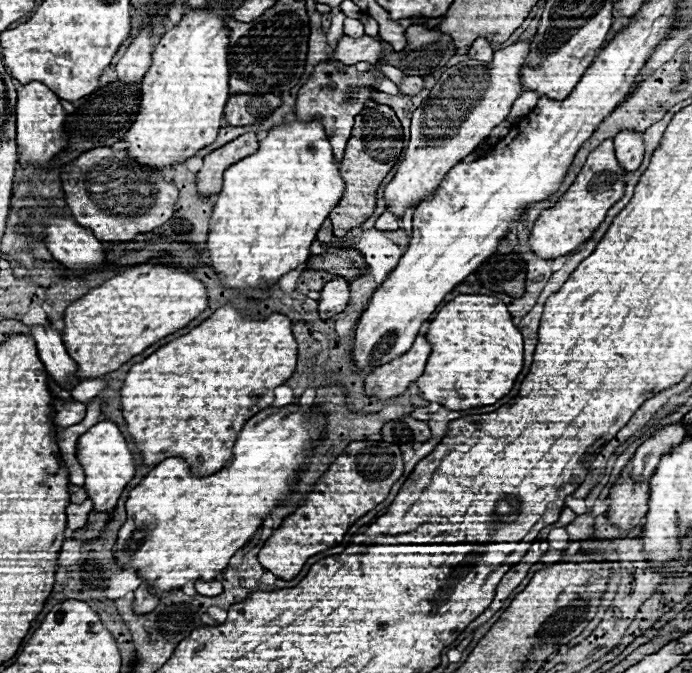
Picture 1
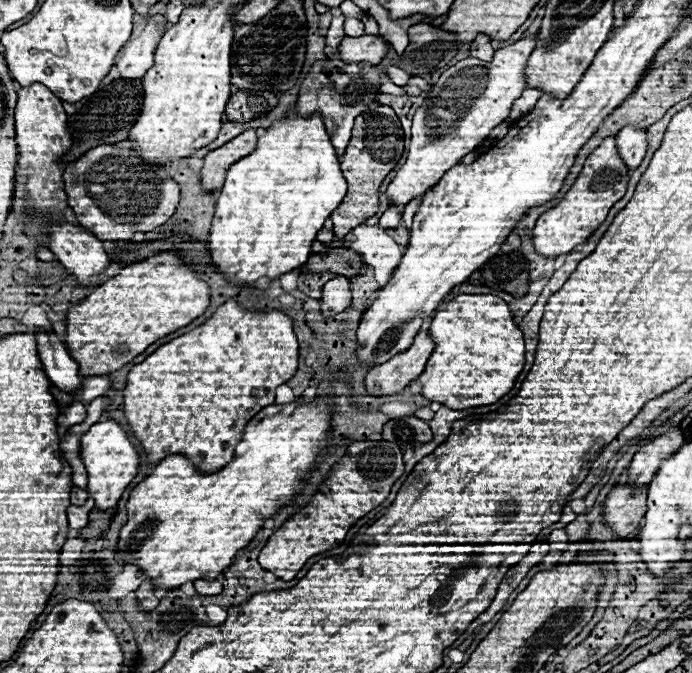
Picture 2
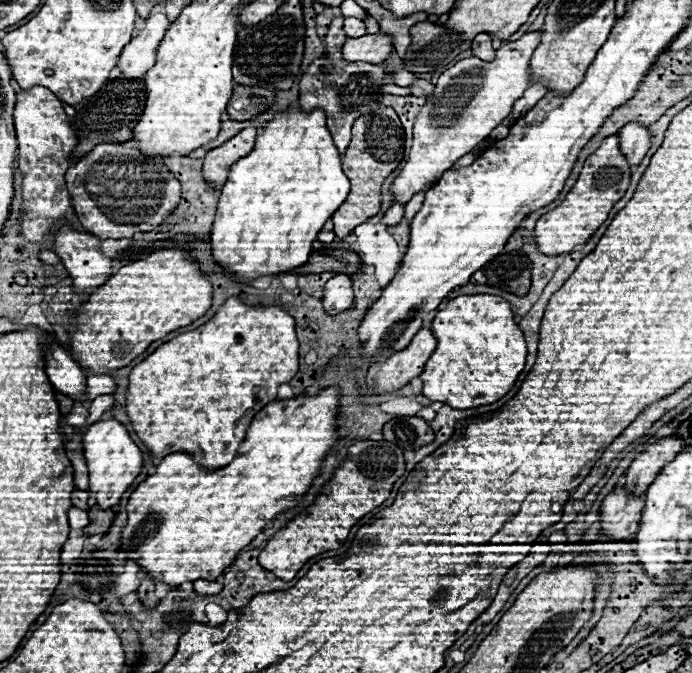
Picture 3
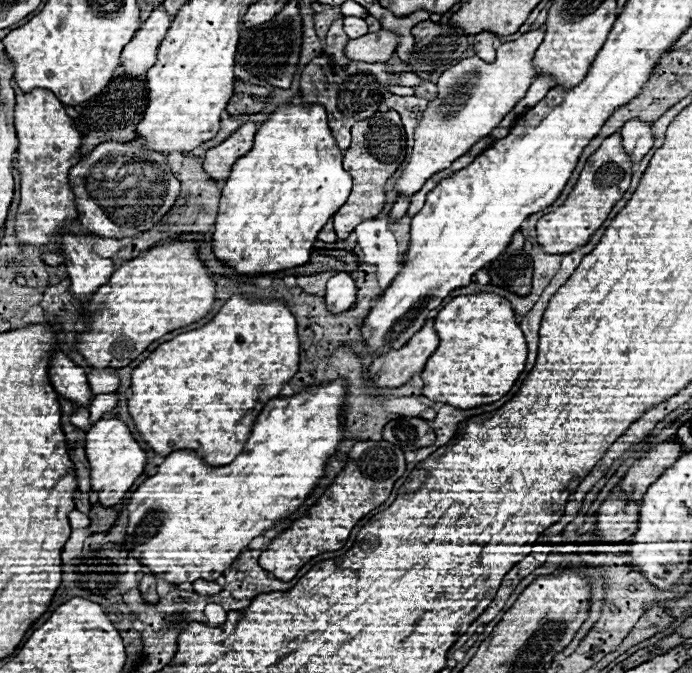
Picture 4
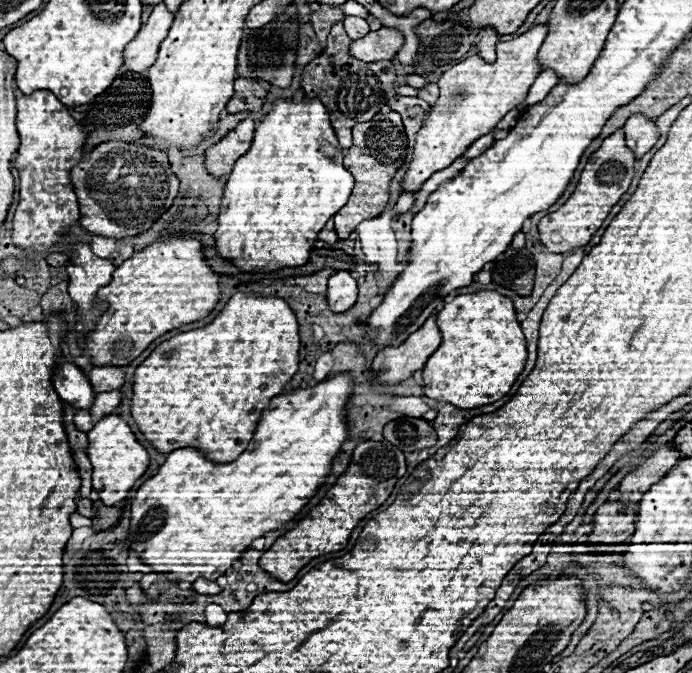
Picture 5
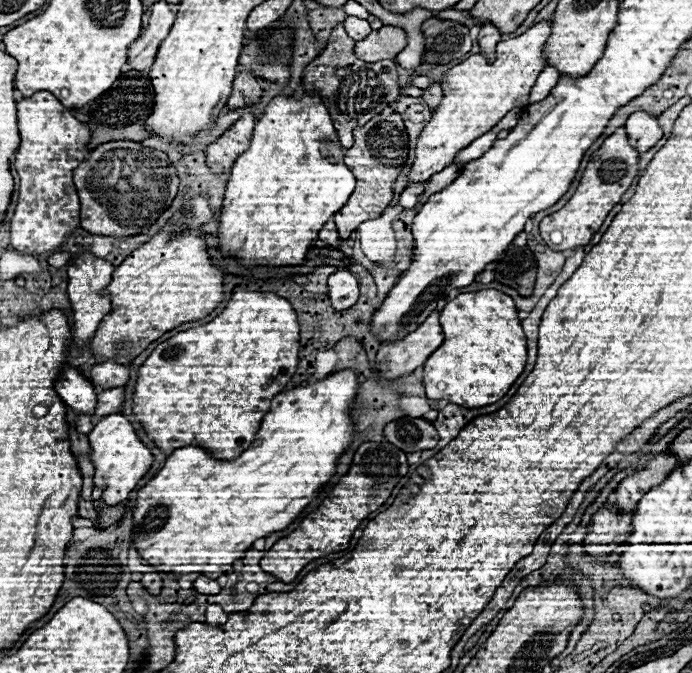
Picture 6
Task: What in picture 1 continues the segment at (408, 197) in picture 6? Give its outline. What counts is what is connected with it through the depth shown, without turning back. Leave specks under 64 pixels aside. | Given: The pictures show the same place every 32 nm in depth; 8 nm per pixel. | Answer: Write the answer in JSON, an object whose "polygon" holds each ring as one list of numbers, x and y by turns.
{"polygon":[[386,210,386,212,378,218,376,226,378,226,378,228,384,228,384,230,396,230,396,228,398,228,398,218,396,218,392,212]]}

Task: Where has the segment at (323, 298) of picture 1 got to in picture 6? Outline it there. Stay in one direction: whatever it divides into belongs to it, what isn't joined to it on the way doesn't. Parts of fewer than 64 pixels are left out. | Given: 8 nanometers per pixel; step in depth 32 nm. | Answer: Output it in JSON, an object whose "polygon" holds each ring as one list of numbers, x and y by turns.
{"polygon":[[340,268,338,272,334,272,328,278,328,286,330,286,330,294,328,296,332,300,332,306,340,308,340,310,354,306,358,296,360,296,358,278,346,268]]}

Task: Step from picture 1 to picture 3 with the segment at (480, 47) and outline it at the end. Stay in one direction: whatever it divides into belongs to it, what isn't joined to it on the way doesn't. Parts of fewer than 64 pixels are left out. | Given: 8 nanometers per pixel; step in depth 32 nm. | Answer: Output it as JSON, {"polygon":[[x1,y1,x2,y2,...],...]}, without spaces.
{"polygon":[[482,32,472,40,472,52,474,56,480,56,480,60,494,60,494,48,492,48,492,36]]}

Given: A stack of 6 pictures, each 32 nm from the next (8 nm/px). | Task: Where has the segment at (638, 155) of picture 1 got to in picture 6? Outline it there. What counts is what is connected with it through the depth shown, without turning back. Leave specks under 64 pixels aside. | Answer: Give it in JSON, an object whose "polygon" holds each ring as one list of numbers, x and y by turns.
{"polygon":[[648,112,630,114,626,128,628,128,628,138,632,140,632,144,636,144,636,150,640,154,652,148,664,134,658,124,658,116,652,116]]}

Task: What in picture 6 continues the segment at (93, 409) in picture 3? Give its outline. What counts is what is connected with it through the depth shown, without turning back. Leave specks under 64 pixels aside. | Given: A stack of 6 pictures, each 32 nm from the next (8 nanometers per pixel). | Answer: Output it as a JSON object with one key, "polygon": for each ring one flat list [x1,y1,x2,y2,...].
{"polygon":[[110,388,98,394,98,406,96,406,96,414,94,418,102,418,106,414,118,412,120,406,124,402,124,388]]}

